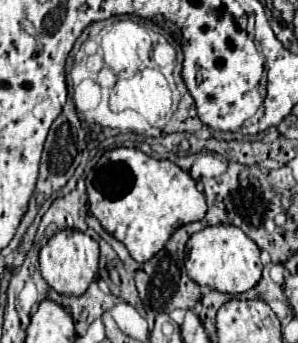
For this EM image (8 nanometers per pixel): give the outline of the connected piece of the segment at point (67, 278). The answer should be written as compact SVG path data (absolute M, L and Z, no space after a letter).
M62 230L54 234L46 246L40 250L40 272L42 278L58 292L66 296L82 296L90 282L96 280L98 276L98 242L92 240L90 236L78 232L78 230Z

